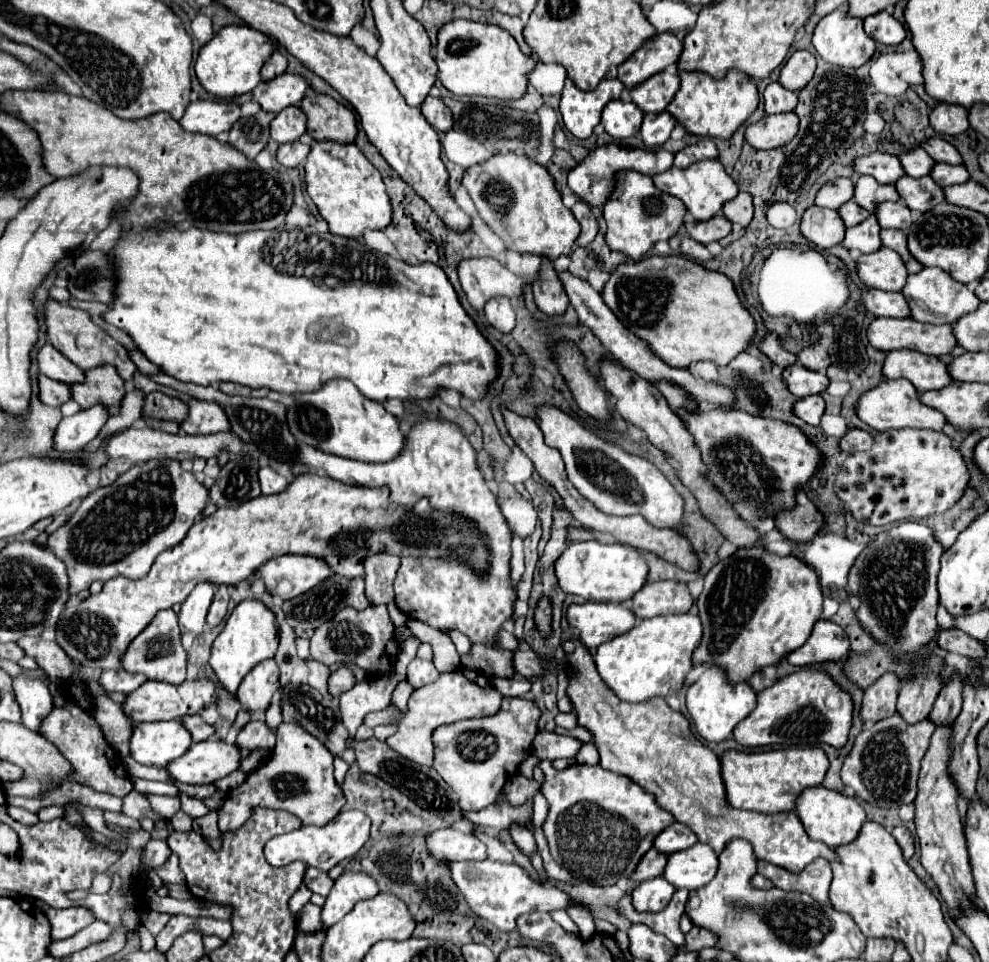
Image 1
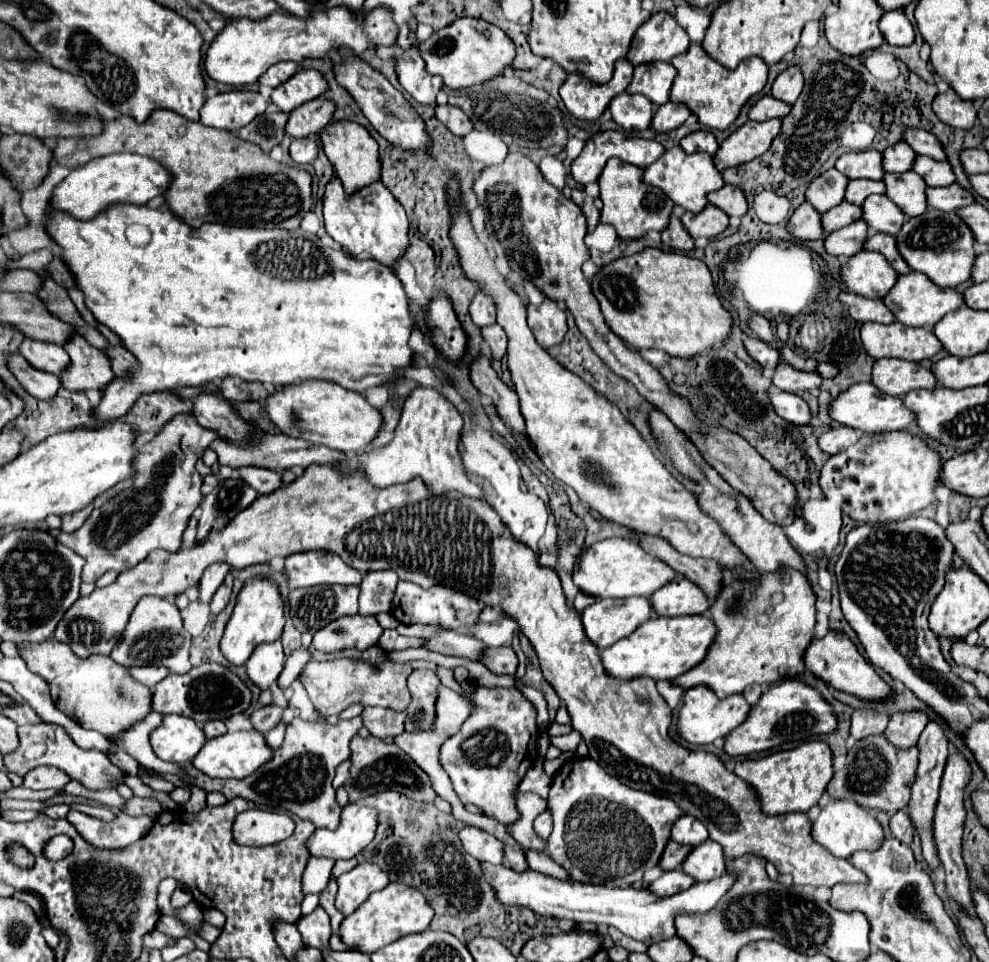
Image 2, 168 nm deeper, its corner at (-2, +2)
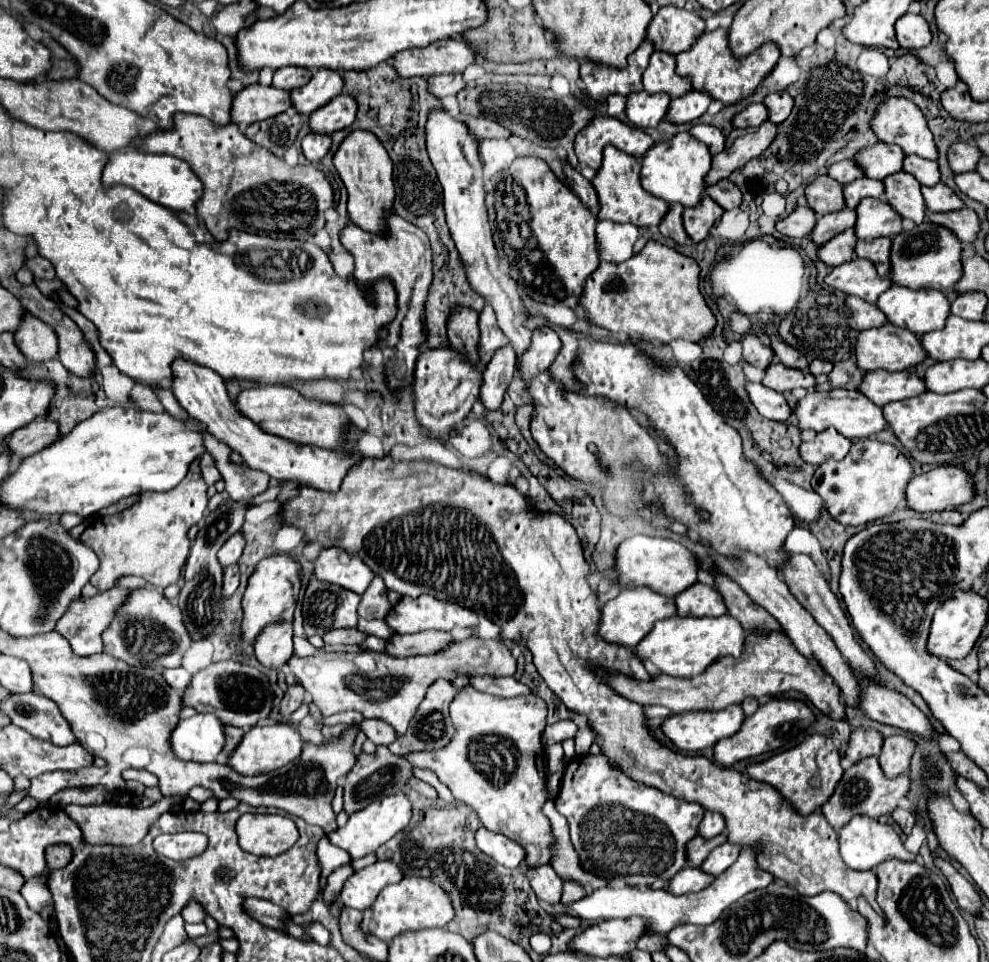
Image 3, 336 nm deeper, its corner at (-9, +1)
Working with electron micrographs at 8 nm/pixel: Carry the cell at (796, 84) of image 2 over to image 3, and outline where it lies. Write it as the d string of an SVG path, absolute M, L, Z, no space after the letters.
M787 91L775 93L775 95L767 95L767 97L763 99L763 105L767 105L767 113L769 113L767 119L769 119L773 125L779 125L779 123L785 121L787 115L791 113L791 109L793 109L793 97L791 97Z

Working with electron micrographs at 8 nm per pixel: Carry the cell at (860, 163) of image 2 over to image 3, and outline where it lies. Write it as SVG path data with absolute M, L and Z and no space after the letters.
M847 159L847 161L841 161L841 163L831 165L829 171L827 171L827 175L829 175L831 179L839 181L841 185L847 185L847 183L863 177L863 171L861 171L851 159Z

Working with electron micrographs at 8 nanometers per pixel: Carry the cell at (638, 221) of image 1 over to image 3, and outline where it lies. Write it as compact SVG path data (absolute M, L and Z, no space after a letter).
M607 145L603 149L603 163L591 181L599 197L599 215L597 215L599 219L611 219L615 223L633 223L637 227L649 227L661 223L669 203L659 201L659 197L651 197L651 193L647 193L641 187L639 171L641 163L633 155L627 155L613 145Z

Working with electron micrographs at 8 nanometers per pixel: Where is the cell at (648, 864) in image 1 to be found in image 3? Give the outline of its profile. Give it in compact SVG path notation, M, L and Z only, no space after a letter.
M723 831L719 837L711 837L711 839L705 839L705 837L695 837L687 843L687 855L689 855L689 865L691 867L699 867L705 857L717 847L717 845L723 845L727 841L727 833Z

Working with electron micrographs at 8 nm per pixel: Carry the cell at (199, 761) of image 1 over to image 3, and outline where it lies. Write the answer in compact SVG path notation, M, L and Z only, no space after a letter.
M275 723L275 725L255 725L251 731L245 733L243 741L239 743L239 749L233 751L233 755L227 759L227 763L241 775L261 775L275 771L297 757L301 757L305 739L299 735L299 731L289 723Z

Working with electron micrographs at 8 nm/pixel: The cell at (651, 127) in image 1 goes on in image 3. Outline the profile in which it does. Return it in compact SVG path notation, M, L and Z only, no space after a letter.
M691 89L683 97L677 97L677 99L671 101L669 111L667 111L669 119L671 119L671 123L677 123L677 125L695 121L707 111L711 101L713 101L713 97L709 93Z

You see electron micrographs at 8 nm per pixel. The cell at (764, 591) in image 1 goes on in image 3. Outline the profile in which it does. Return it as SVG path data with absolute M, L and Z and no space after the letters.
M749 633L745 639L743 655L739 659L721 657L703 673L689 679L671 677L663 673L651 677L651 681L631 681L631 677L619 677L619 673L603 673L603 677L607 677L611 689L615 689L621 697L627 697L639 705L663 705L671 709L671 713L719 711L733 703L741 703L745 697L759 699L763 695L775 697L787 691L799 691L823 715L835 721L845 719L845 705L839 701L839 687L833 685L833 679L823 673L817 661L801 657L785 633Z

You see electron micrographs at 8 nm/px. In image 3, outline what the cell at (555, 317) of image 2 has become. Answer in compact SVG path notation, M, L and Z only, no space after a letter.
M541 327L533 333L531 345L523 357L517 357L517 375L527 385L527 377L537 377L543 373L543 369L549 369L549 365L555 361L555 355L559 353L561 341L555 335L555 331Z

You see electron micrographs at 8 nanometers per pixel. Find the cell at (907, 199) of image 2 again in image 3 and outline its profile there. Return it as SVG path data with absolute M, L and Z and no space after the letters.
M905 171L893 173L883 179L887 203L899 211L901 217L913 219L917 225L925 219L925 201L921 195L921 185L915 177Z

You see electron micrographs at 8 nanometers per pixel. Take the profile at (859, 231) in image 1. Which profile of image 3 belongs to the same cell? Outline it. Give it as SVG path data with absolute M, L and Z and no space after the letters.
M847 229L843 233L835 235L825 245L821 245L817 249L817 259L823 261L827 267L843 265L843 263L853 259L853 255L855 255L855 243L857 243L857 239L855 239L853 229Z

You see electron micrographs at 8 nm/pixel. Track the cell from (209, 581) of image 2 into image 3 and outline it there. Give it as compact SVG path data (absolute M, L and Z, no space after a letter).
M241 531L235 533L233 537L229 537L227 543L225 543L225 545L221 547L221 551L219 551L219 561L221 561L221 565L227 567L227 565L231 565L231 563L237 563L237 559L239 559L241 553L243 553L243 547L245 547L245 537L243 537Z

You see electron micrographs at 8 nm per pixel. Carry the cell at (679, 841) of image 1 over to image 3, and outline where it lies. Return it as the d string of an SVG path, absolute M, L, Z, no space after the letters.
M707 811L701 825L699 825L699 835L705 837L705 839L711 839L715 835L719 835L721 831L725 829L725 821L723 821L723 815L721 813L711 813Z

